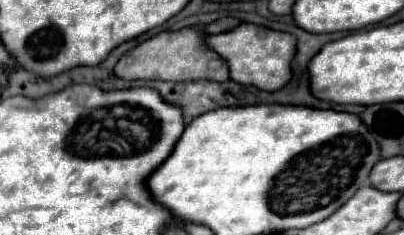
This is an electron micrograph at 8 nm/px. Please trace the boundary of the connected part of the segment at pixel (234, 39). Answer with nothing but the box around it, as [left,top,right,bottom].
[208,23,296,91]

